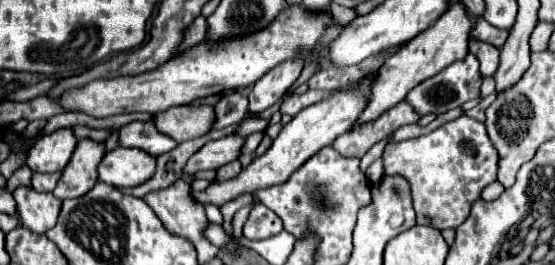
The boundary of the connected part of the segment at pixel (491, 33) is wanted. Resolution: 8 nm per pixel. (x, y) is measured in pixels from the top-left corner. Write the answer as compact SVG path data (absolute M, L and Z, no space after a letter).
M478 19L470 37L476 37L476 39L486 41L486 43L492 43L494 47L500 49L504 45L504 41L506 41L508 35L510 35L510 29L498 29L498 27L488 25L484 19Z

